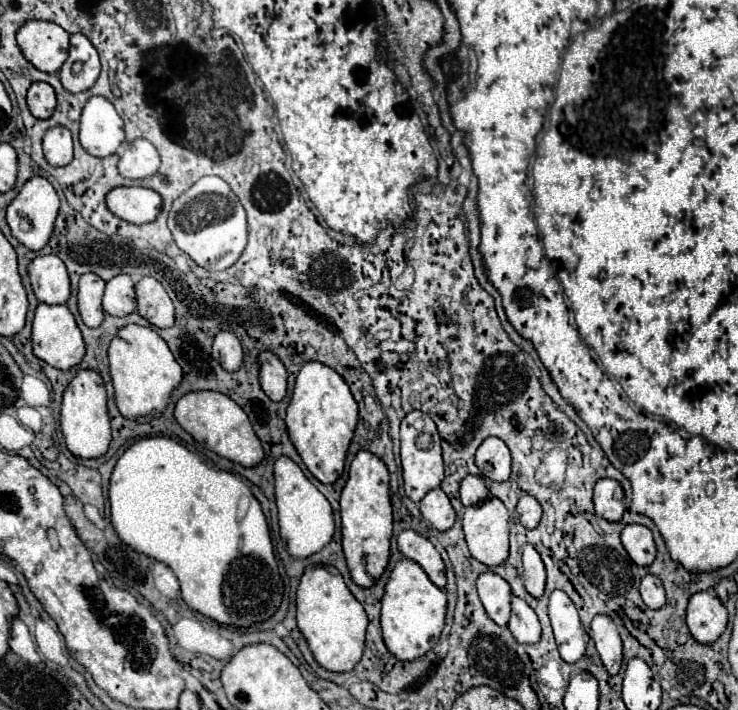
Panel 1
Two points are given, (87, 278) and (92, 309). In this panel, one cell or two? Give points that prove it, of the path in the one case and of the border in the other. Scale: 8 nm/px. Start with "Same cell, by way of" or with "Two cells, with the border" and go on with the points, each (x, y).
Same cell, by way of (86, 294)

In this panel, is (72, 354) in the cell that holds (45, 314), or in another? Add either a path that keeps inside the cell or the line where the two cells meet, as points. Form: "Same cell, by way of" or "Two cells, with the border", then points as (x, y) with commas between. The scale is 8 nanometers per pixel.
Same cell, by way of (61, 336)

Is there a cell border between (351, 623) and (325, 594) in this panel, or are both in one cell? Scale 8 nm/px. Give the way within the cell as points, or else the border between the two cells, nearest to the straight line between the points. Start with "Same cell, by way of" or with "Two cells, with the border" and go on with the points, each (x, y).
Same cell, by way of (335, 612)

